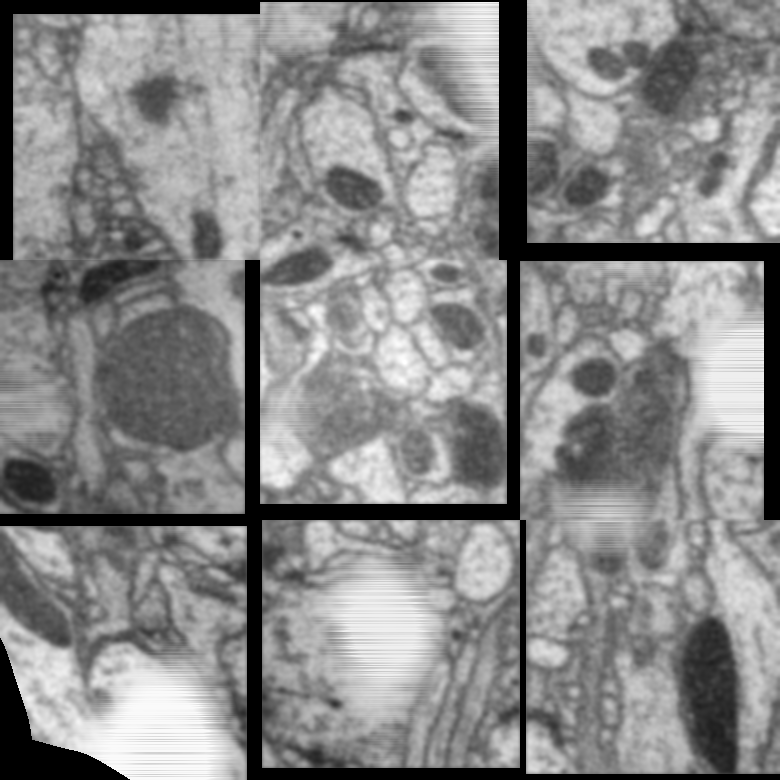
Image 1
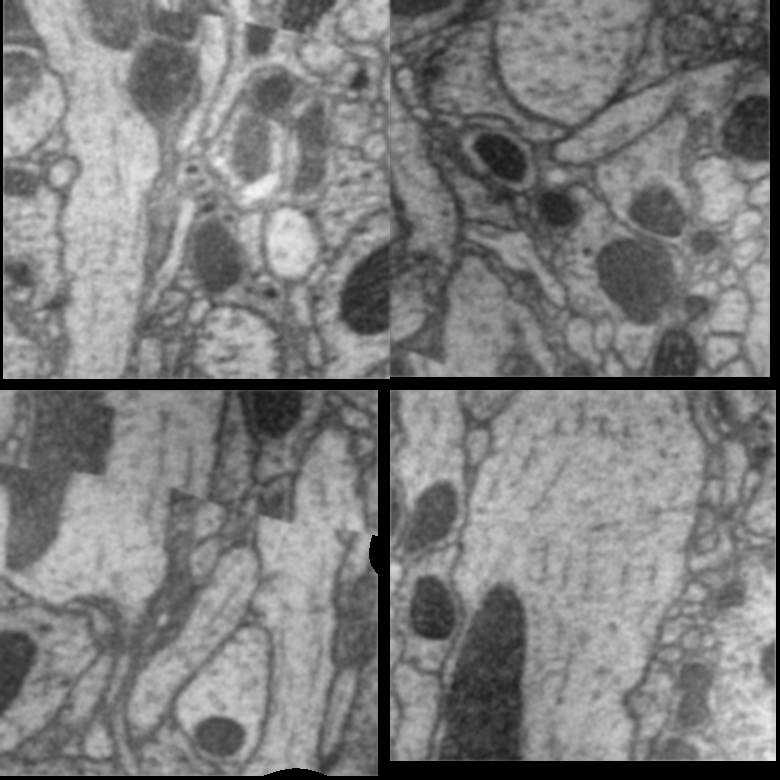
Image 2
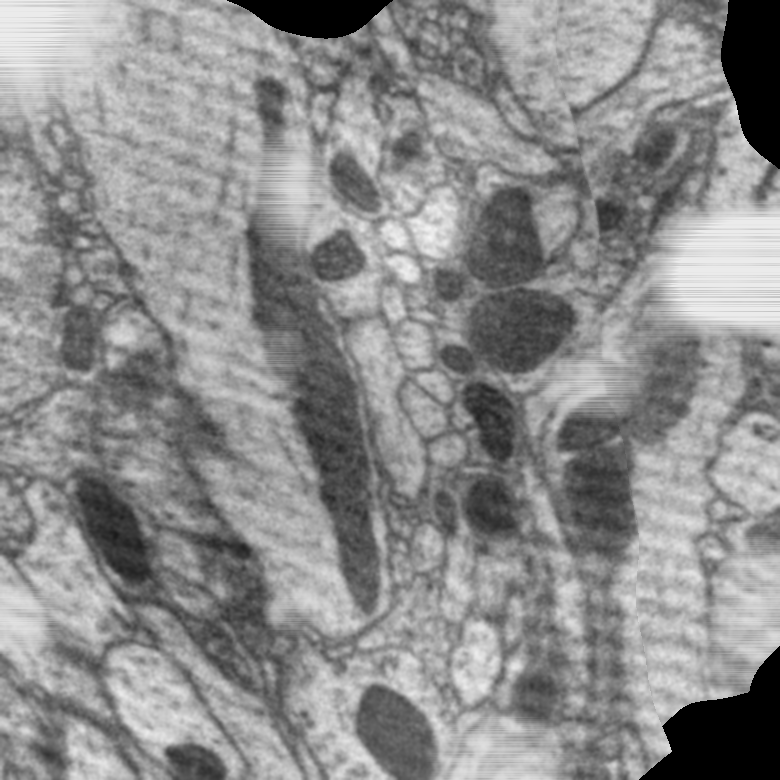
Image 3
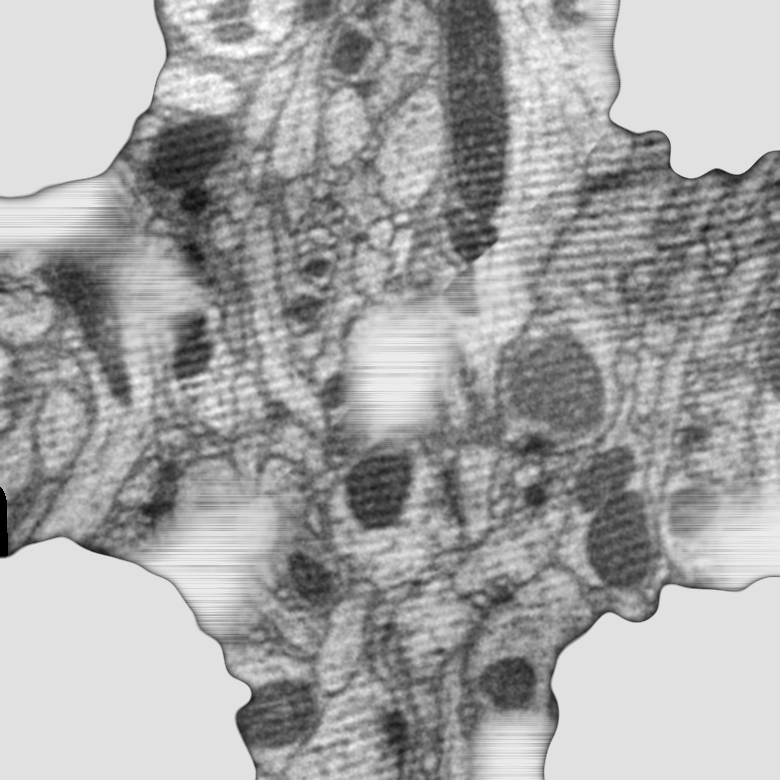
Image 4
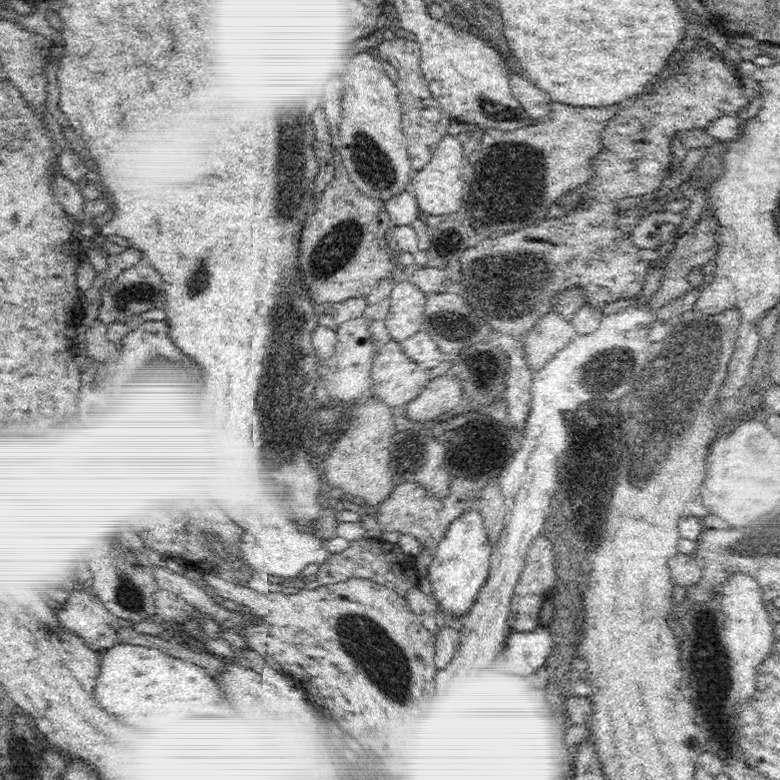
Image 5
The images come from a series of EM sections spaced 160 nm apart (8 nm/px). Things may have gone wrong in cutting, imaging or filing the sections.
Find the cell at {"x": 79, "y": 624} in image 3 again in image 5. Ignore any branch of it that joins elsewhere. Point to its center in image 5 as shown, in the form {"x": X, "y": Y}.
{"x": 85, "y": 613}

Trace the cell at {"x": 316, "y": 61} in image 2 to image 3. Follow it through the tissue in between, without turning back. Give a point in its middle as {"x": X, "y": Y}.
{"x": 453, "y": 448}

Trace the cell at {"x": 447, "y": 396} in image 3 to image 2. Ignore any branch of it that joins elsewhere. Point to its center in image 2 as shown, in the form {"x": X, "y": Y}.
{"x": 717, "y": 347}

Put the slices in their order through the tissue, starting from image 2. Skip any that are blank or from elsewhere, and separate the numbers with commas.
2, 3, 5, 1, 4

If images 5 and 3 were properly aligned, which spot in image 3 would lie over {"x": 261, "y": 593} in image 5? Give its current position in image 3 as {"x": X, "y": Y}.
{"x": 297, "y": 603}

